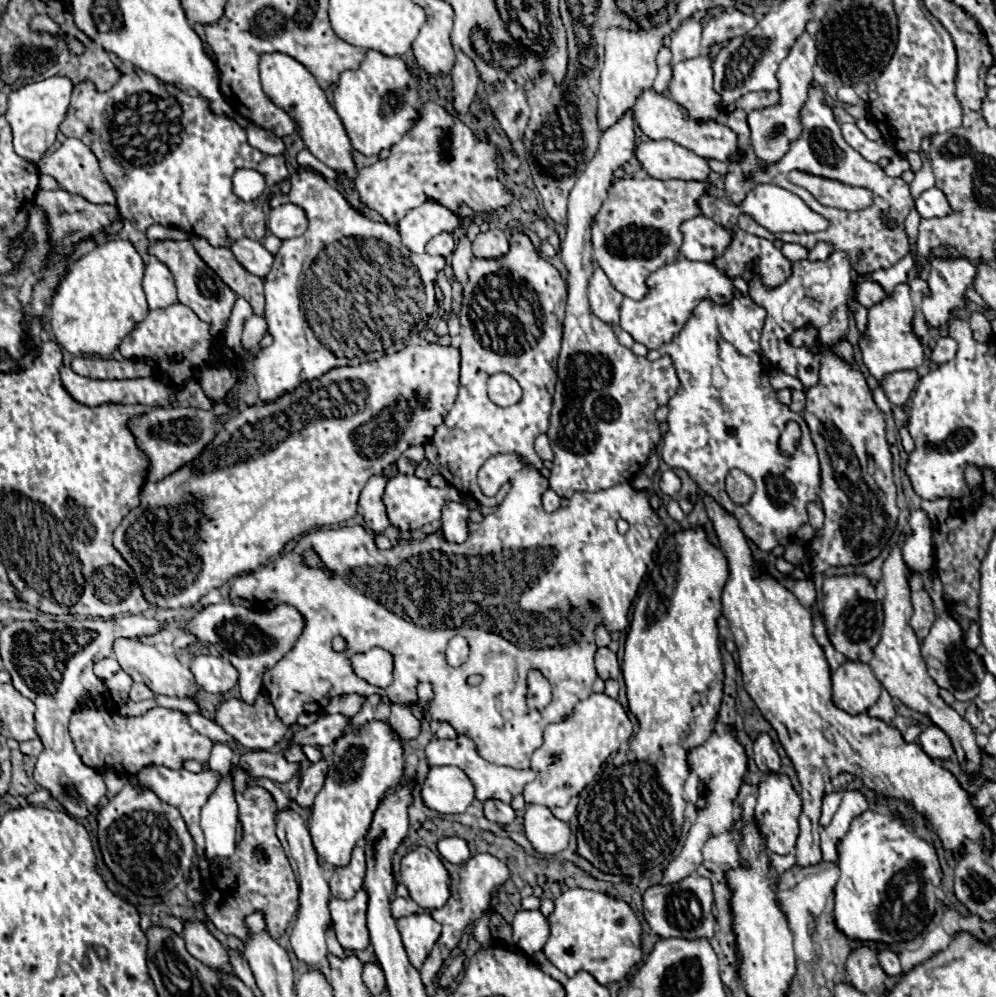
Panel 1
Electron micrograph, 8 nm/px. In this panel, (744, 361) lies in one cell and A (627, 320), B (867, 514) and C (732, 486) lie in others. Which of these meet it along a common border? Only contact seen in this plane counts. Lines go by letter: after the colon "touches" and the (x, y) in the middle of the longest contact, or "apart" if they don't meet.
A: touches (690, 315)
B: touches (817, 454)
C: touches (727, 492)

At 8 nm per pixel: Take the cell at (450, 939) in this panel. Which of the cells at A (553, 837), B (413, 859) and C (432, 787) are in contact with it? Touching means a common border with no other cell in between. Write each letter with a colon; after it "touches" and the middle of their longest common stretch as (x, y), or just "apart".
A: apart
B: touches (444, 903)
C: apart

